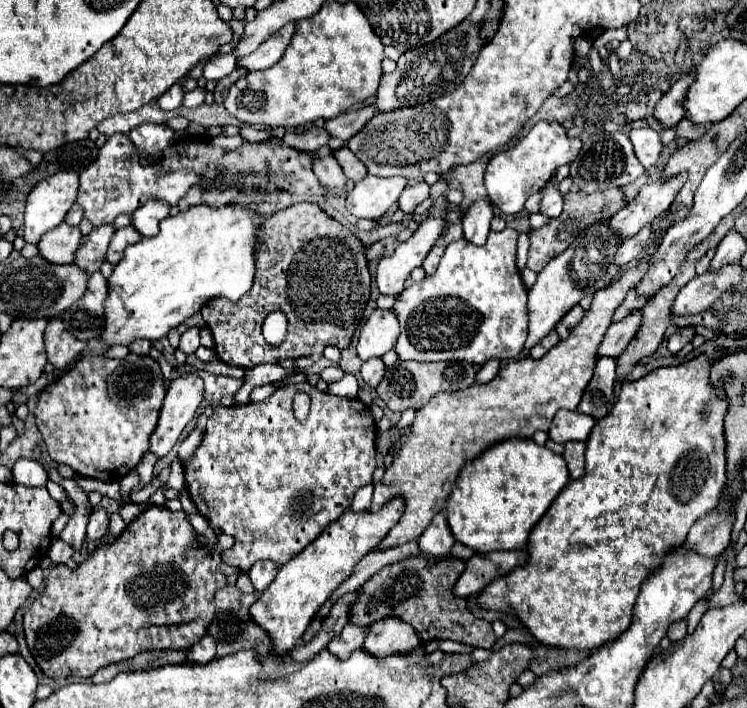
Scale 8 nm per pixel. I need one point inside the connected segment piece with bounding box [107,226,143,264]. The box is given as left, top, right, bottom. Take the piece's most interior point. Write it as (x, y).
(125, 237)

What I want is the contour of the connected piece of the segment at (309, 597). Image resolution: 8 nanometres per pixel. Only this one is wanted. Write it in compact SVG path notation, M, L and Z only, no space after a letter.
M401 496L391 498L377 512L345 510L339 520L329 524L329 528L325 528L325 532L321 532L309 548L305 548L305 552L299 552L293 560L289 560L289 564L279 568L273 584L269 584L261 598L251 606L251 616L269 632L277 654L289 652L297 644L317 610L351 576L359 560L381 544L389 530L399 522L403 510L405 500Z

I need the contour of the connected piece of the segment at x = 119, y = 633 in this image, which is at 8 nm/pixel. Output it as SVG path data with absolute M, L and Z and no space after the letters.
M149 504L115 542L97 548L77 568L55 564L49 570L43 594L23 614L27 646L41 670L53 680L91 680L99 668L129 660L141 650L191 648L205 636L215 616L215 572L217 564L197 540L187 514Z

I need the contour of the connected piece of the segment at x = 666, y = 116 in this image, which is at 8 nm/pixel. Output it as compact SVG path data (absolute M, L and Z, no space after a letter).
M695 68L689 70L681 80L677 80L671 90L657 102L655 106L655 118L667 126L667 128L673 128L677 126L677 122L685 116L685 108L683 108L683 102L685 102L685 94L689 90L689 86L695 82Z

